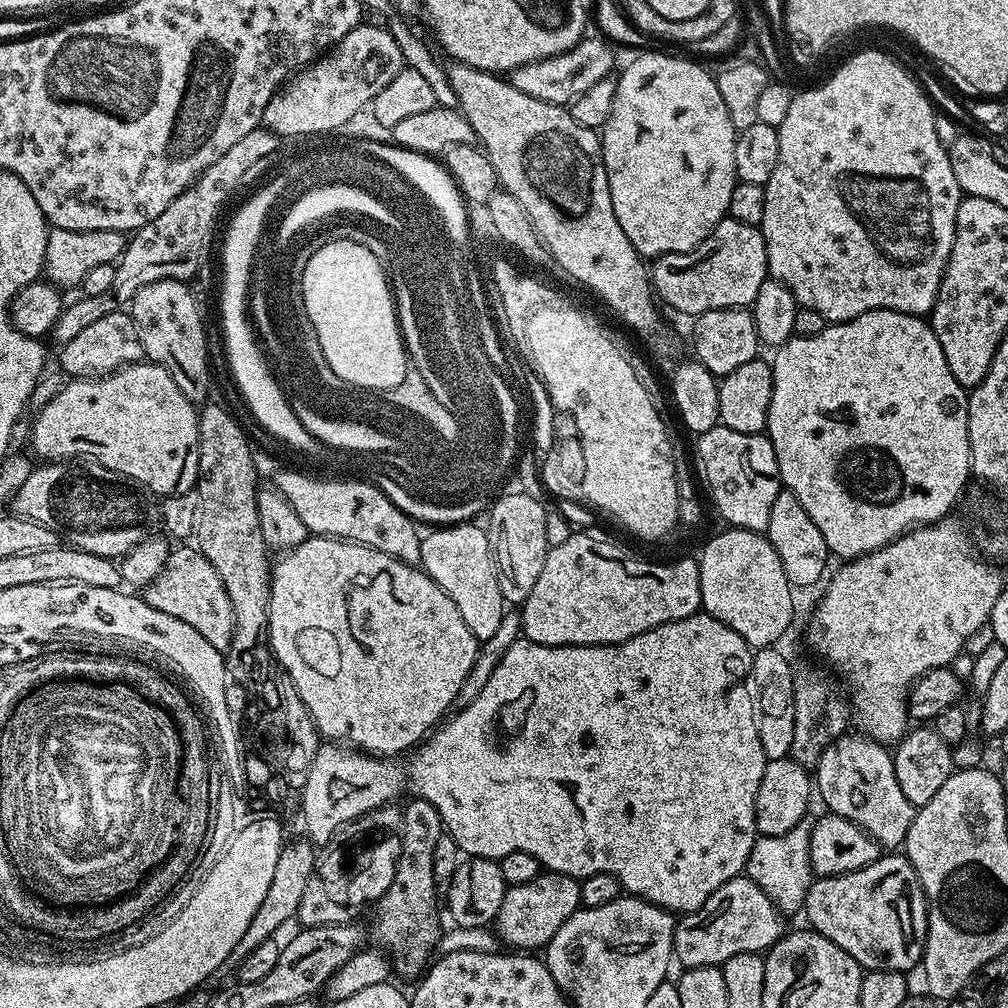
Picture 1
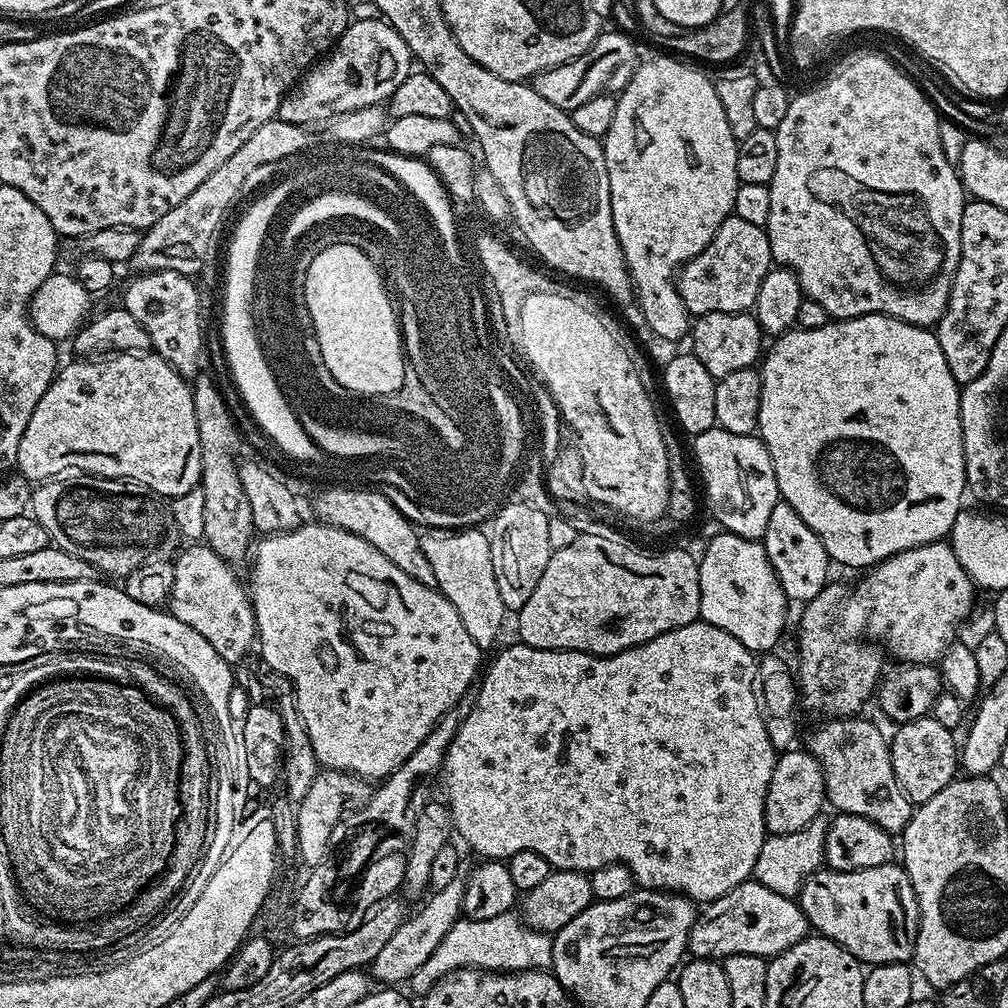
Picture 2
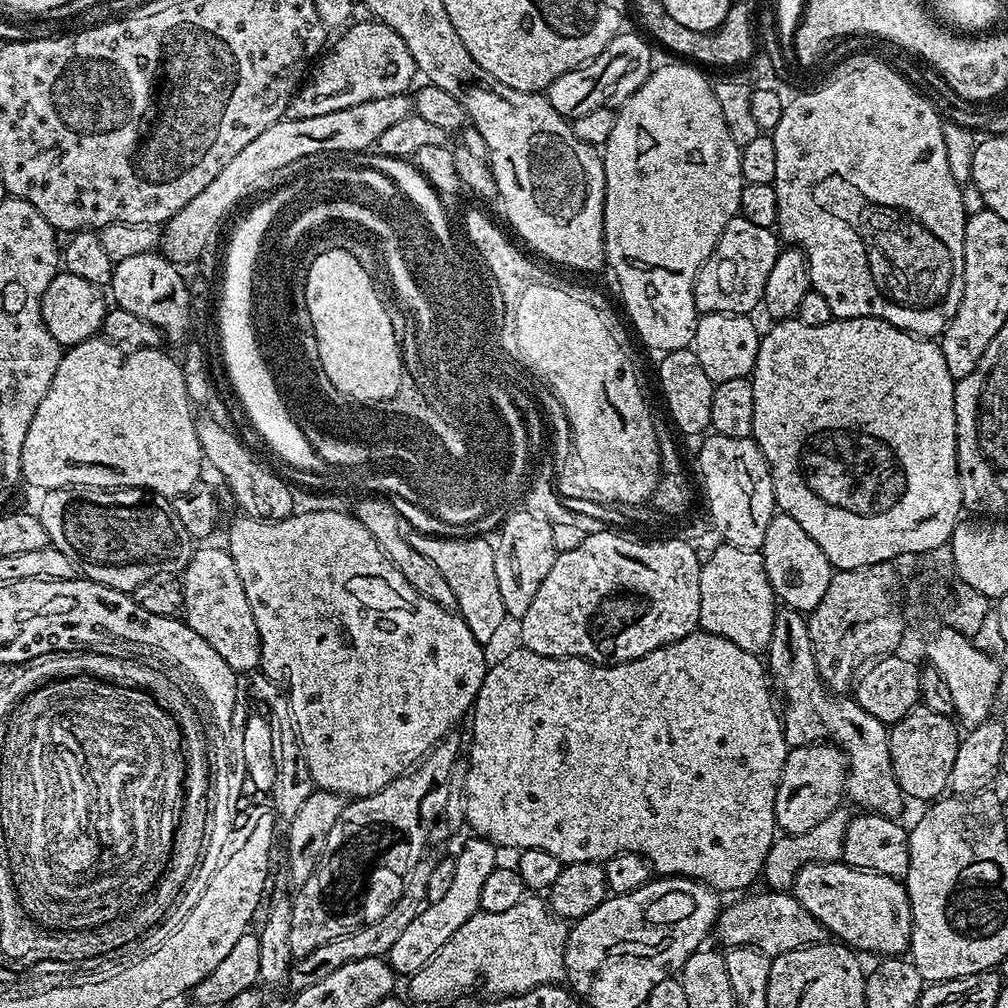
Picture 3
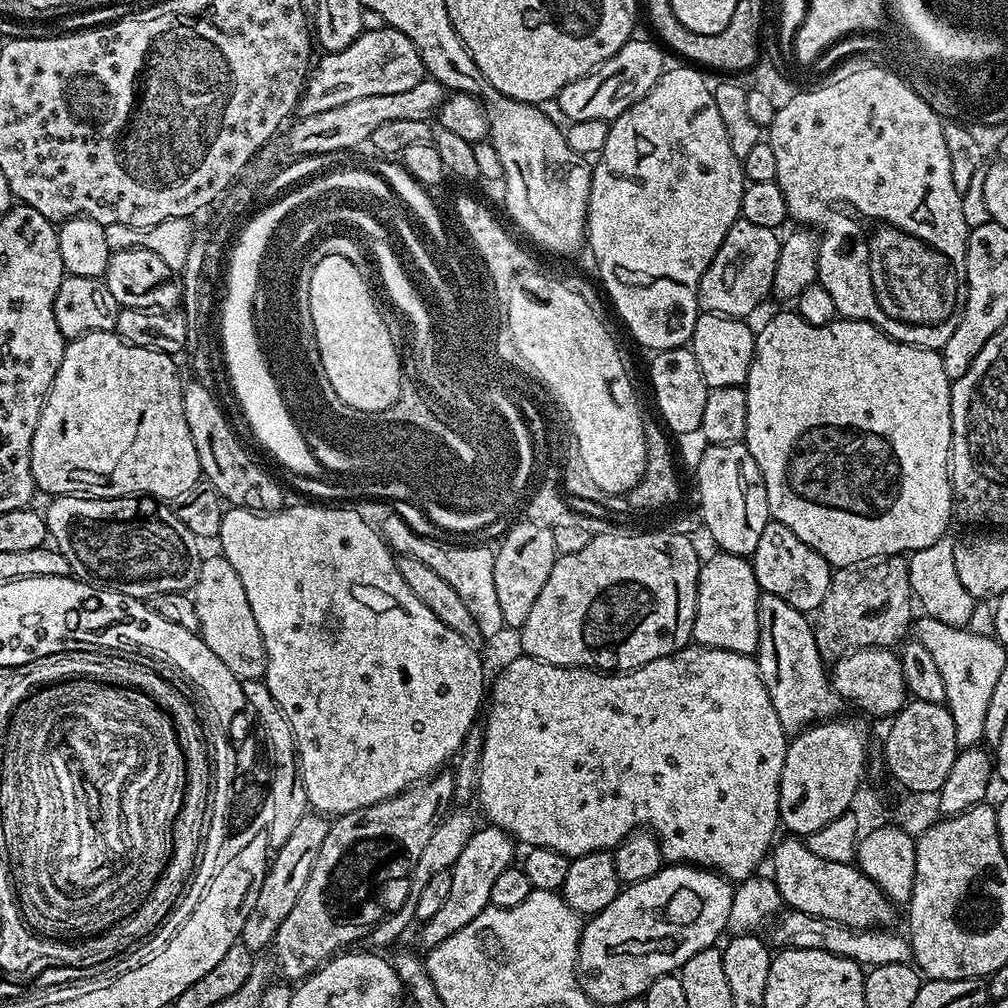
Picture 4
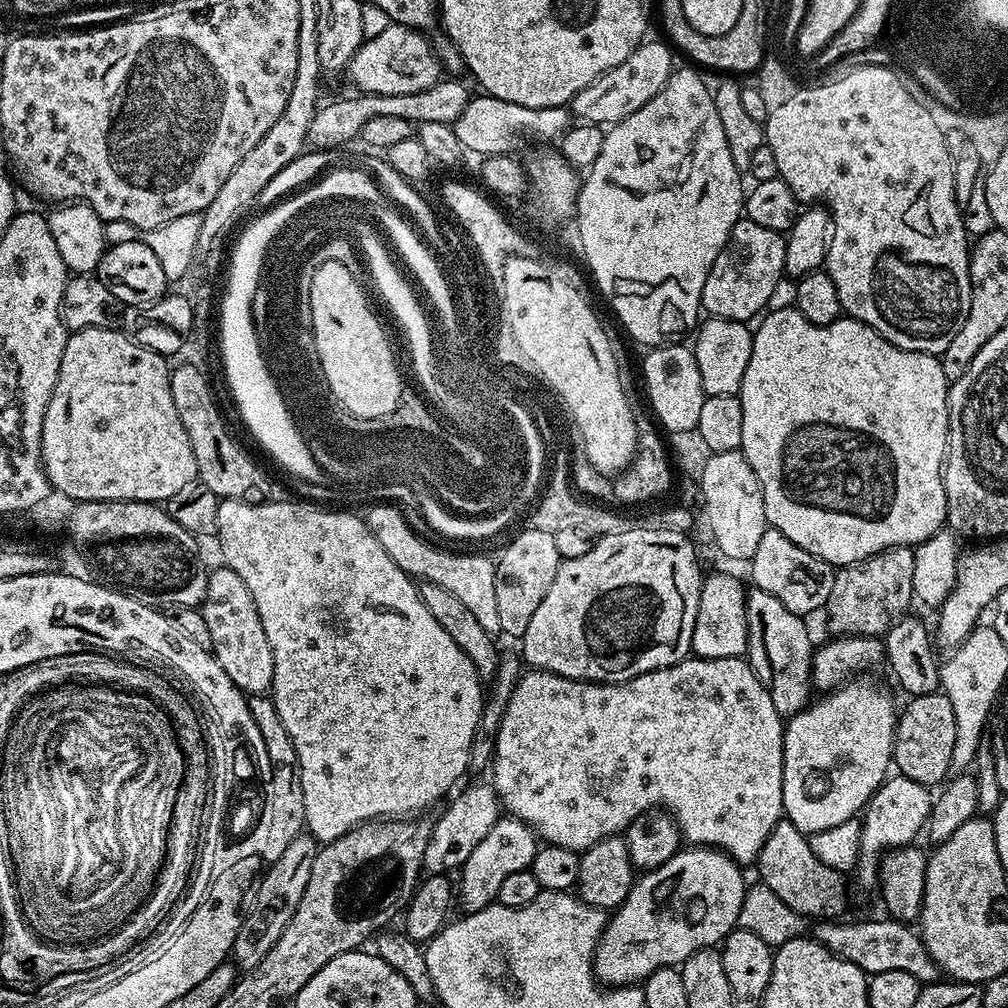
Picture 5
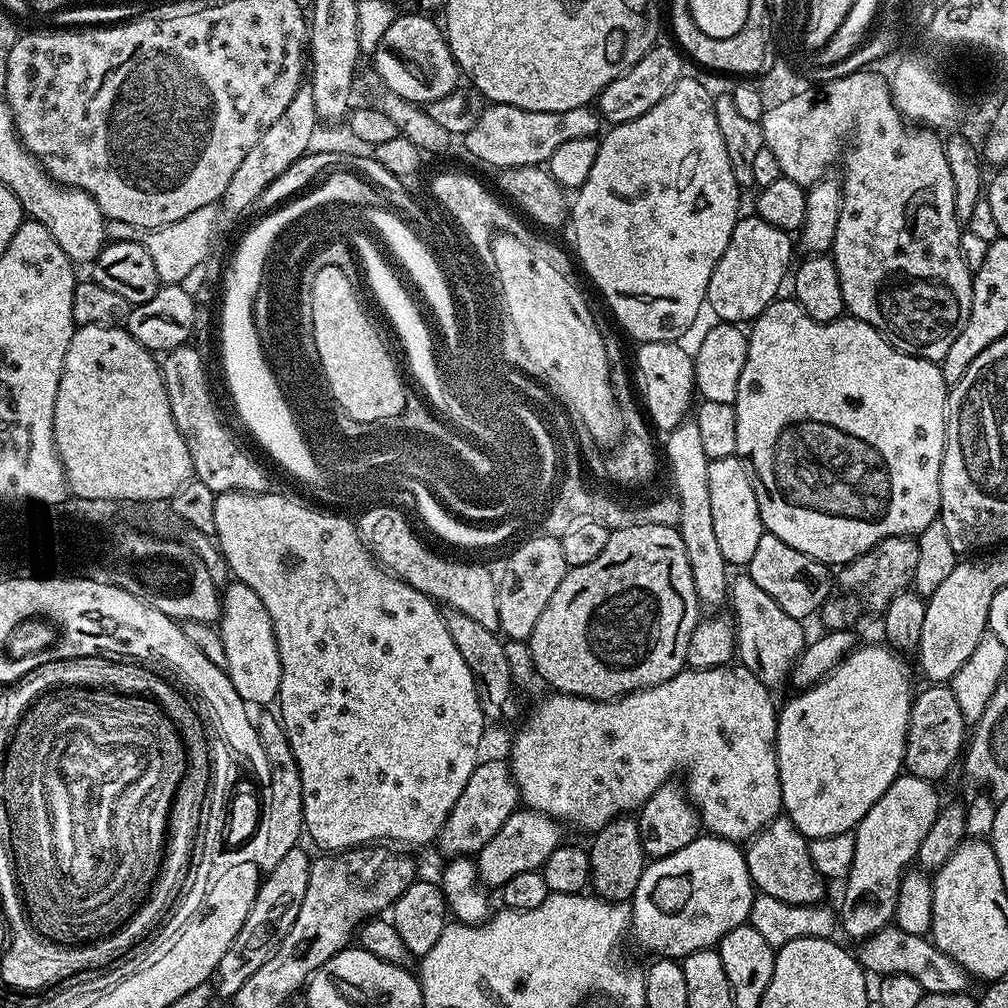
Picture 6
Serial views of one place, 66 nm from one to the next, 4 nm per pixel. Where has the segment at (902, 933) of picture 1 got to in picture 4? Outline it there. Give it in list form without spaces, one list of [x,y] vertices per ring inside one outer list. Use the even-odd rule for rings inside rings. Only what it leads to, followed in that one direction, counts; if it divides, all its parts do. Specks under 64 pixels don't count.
[[[788,838],[770,852],[772,870],[783,903],[793,912],[805,912],[818,918],[833,920],[848,928],[884,928],[892,920],[894,905],[887,894],[870,878],[866,878],[855,863],[826,862],[808,849],[807,843]]]

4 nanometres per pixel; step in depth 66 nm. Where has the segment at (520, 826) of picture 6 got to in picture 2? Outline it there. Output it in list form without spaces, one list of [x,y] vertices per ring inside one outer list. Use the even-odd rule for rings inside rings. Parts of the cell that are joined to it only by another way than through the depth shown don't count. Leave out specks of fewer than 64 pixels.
[[[463,875],[456,876],[454,882],[449,882],[443,890],[432,892],[428,904],[422,905],[413,916],[411,913],[404,924],[398,926],[394,938],[382,946],[382,951],[371,962],[370,976],[373,981],[381,980],[379,983],[384,986],[400,986],[403,980],[404,983],[411,981],[414,970],[418,970],[418,966],[422,966],[422,962],[426,962],[426,958],[438,950],[438,942],[446,938],[446,930],[461,919],[464,882]]]

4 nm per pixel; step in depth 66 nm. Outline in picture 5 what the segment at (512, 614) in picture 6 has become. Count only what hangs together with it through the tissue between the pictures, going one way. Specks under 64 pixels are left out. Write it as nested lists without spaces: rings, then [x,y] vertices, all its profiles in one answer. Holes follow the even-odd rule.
[[[531,526],[525,528],[525,532],[518,533],[501,550],[500,560],[498,556],[495,561],[494,595],[498,597],[500,632],[516,638],[523,638],[526,634],[526,626],[530,626],[530,618],[534,610],[538,610],[538,602],[546,598],[546,590],[550,590],[550,582],[554,582],[554,574],[558,574],[562,559],[553,533]]]

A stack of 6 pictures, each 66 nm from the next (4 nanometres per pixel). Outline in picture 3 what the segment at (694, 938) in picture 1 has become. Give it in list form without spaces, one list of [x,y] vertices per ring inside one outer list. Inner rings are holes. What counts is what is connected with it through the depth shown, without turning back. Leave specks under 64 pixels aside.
[[[763,891],[741,895],[733,899],[736,901],[729,908],[728,905],[721,907],[714,936],[724,943],[725,949],[757,948],[759,952],[774,957],[790,950],[809,948],[812,944],[823,944],[829,939],[830,933],[822,926],[822,922],[818,922],[818,918],[814,918],[814,914],[810,914],[810,910],[806,910],[806,906],[802,906],[802,902],[798,902],[791,891]]]

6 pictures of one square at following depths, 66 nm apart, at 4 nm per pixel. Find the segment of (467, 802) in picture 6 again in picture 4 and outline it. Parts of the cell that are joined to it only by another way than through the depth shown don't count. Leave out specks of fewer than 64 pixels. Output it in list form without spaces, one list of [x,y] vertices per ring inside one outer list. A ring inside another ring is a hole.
[[[449,811],[448,815],[437,824],[434,834],[430,834],[430,839],[426,842],[426,846],[422,846],[422,854],[418,854],[418,862],[410,874],[410,887],[407,889],[403,902],[400,903],[400,909],[397,912],[388,913],[383,920],[379,921],[371,929],[370,940],[377,944],[377,946],[375,945],[377,949],[384,948],[387,944],[393,943],[392,945],[395,945],[397,943],[395,940],[411,924],[414,924],[416,907],[418,906],[418,894],[425,888],[426,882],[430,882],[430,878],[434,878],[434,874],[451,870],[454,862],[458,862],[458,854],[462,854],[462,850],[465,849],[466,842],[470,842],[470,838],[476,833],[478,821],[468,812],[456,811]]]

